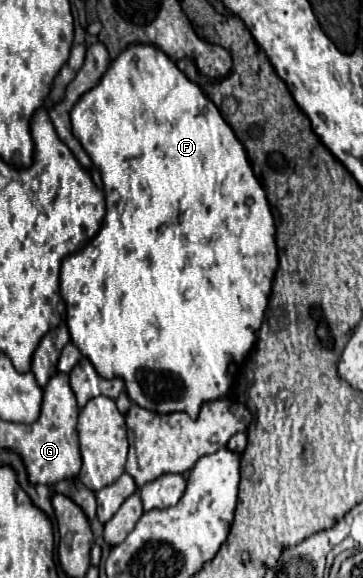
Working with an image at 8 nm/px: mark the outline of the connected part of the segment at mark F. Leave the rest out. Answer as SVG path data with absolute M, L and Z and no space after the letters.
M130 44L126 52L120 52L116 60L110 62L104 76L94 88L84 92L70 112L72 134L80 140L94 166L102 174L104 194L106 194L106 216L100 232L78 252L70 254L62 262L60 270L60 292L66 302L66 324L72 342L78 346L82 356L86 356L102 378L120 376L126 384L128 396L142 408L154 410L158 414L186 412L192 418L198 416L202 402L216 400L224 396L232 386L230 370L240 366L256 342L256 332L262 324L264 310L268 306L272 276L278 266L276 242L274 242L274 216L270 212L266 194L252 172L246 150L242 142L234 136L230 124L222 118L214 102L202 92L202 88L186 78L186 74L176 66L154 44Z

